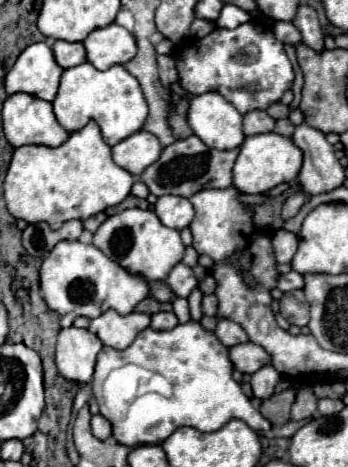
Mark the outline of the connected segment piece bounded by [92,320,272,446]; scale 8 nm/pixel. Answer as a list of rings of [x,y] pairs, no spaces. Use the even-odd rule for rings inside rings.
[[[190,320],[164,332],[146,328],[126,350],[114,350],[104,346],[96,360],[96,372],[92,378],[94,396],[102,398],[102,382],[112,370],[124,364],[138,364],[154,370],[166,380],[170,380],[174,386],[172,396],[148,396],[144,398],[144,406],[128,408],[128,416],[124,420],[106,416],[112,422],[112,436],[124,446],[164,442],[174,430],[182,426],[192,426],[200,432],[214,432],[232,419],[246,422],[256,432],[268,432],[272,428],[272,424],[254,408],[251,400],[242,392],[240,384],[232,378],[234,364],[228,356],[228,348],[224,348],[224,344],[220,344],[220,340],[216,340],[216,336],[204,330],[198,322]]]

